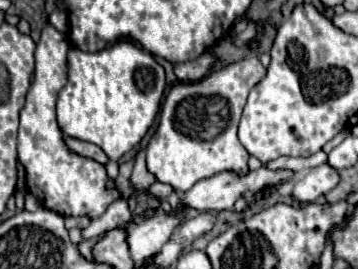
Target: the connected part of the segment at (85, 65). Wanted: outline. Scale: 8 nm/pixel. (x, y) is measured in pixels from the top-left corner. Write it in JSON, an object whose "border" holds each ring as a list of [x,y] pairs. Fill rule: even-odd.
{"border":[[[127,41],[113,43],[111,47],[97,51],[97,53],[85,53],[79,49],[71,49],[67,61],[69,61],[69,83],[59,91],[59,99],[57,99],[59,127],[63,129],[65,135],[95,143],[107,153],[109,170],[116,170],[116,172],[110,172],[107,169],[109,177],[107,186],[112,189],[118,175],[119,159],[145,137],[145,133],[149,131],[149,127],[155,121],[155,115],[159,113],[159,105],[163,99],[163,91],[165,91],[165,69],[155,61],[151,53]]]}

